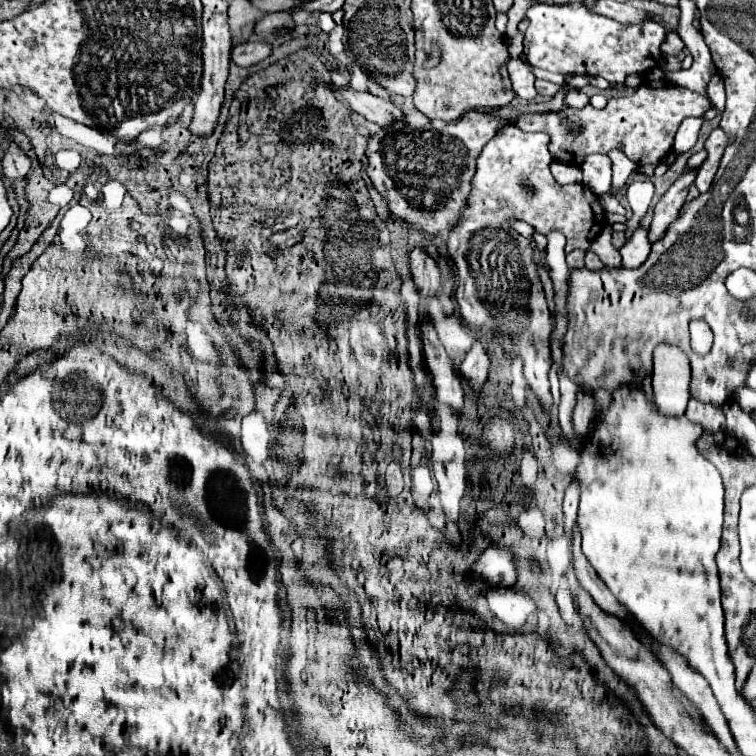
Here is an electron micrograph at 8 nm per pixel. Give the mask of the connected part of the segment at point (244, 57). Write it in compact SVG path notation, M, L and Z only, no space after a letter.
M248 40L244 44L238 44L232 48L232 64L240 66L240 68L248 68L254 66L258 62L262 62L264 58L270 56L270 44L266 42L258 42L258 40Z

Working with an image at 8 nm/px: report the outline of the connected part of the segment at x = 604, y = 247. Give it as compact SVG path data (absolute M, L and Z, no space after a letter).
M604 226L604 230L594 238L590 252L594 252L606 268L620 268L620 252L612 246L612 226Z

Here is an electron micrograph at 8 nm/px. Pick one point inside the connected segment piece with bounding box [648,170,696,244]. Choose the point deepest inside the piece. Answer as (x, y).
(666, 211)

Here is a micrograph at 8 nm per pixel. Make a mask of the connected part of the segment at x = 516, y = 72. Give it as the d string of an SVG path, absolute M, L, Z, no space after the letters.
M512 58L510 66L508 66L508 74L512 80L512 88L516 92L516 96L524 98L524 100L532 100L538 92L534 88L536 76L532 74L530 66L522 60L522 58Z

